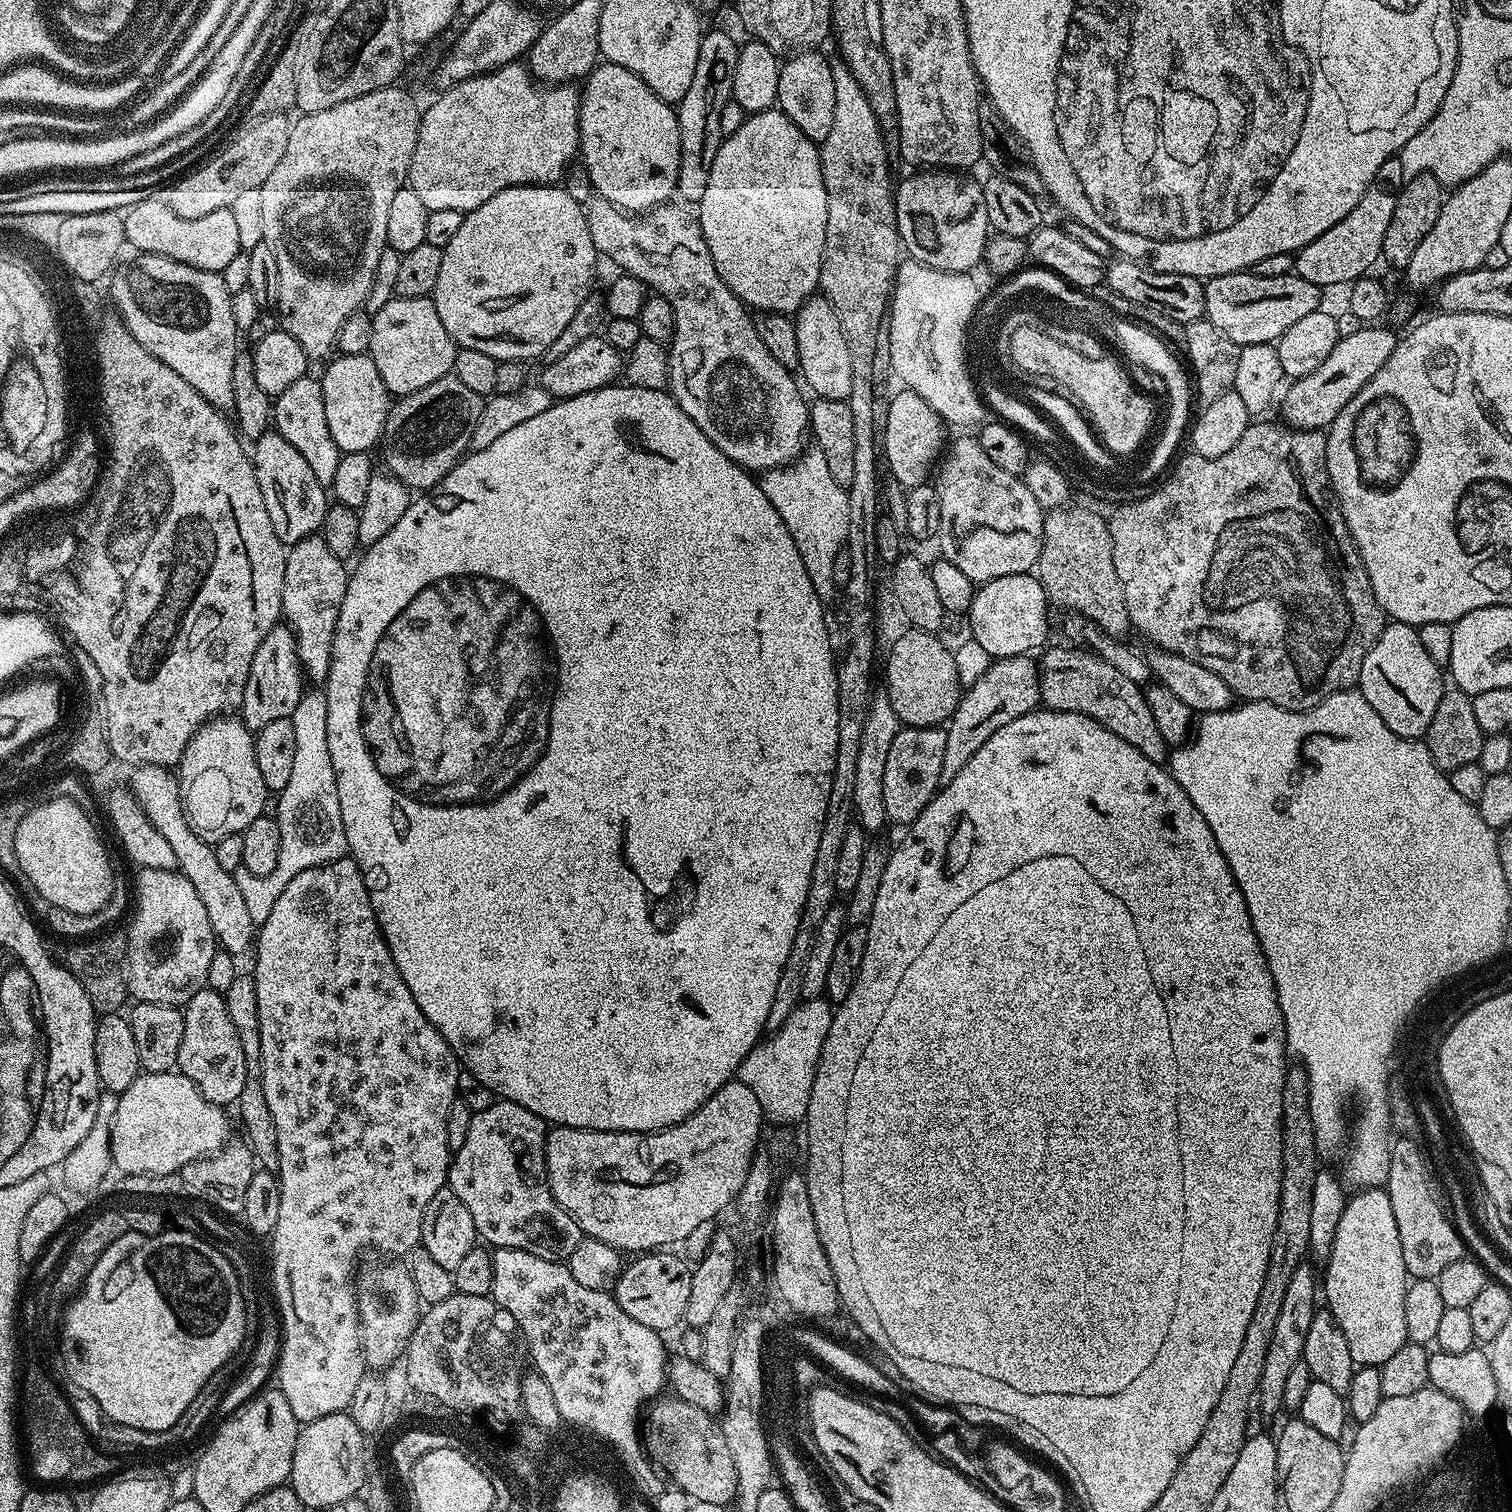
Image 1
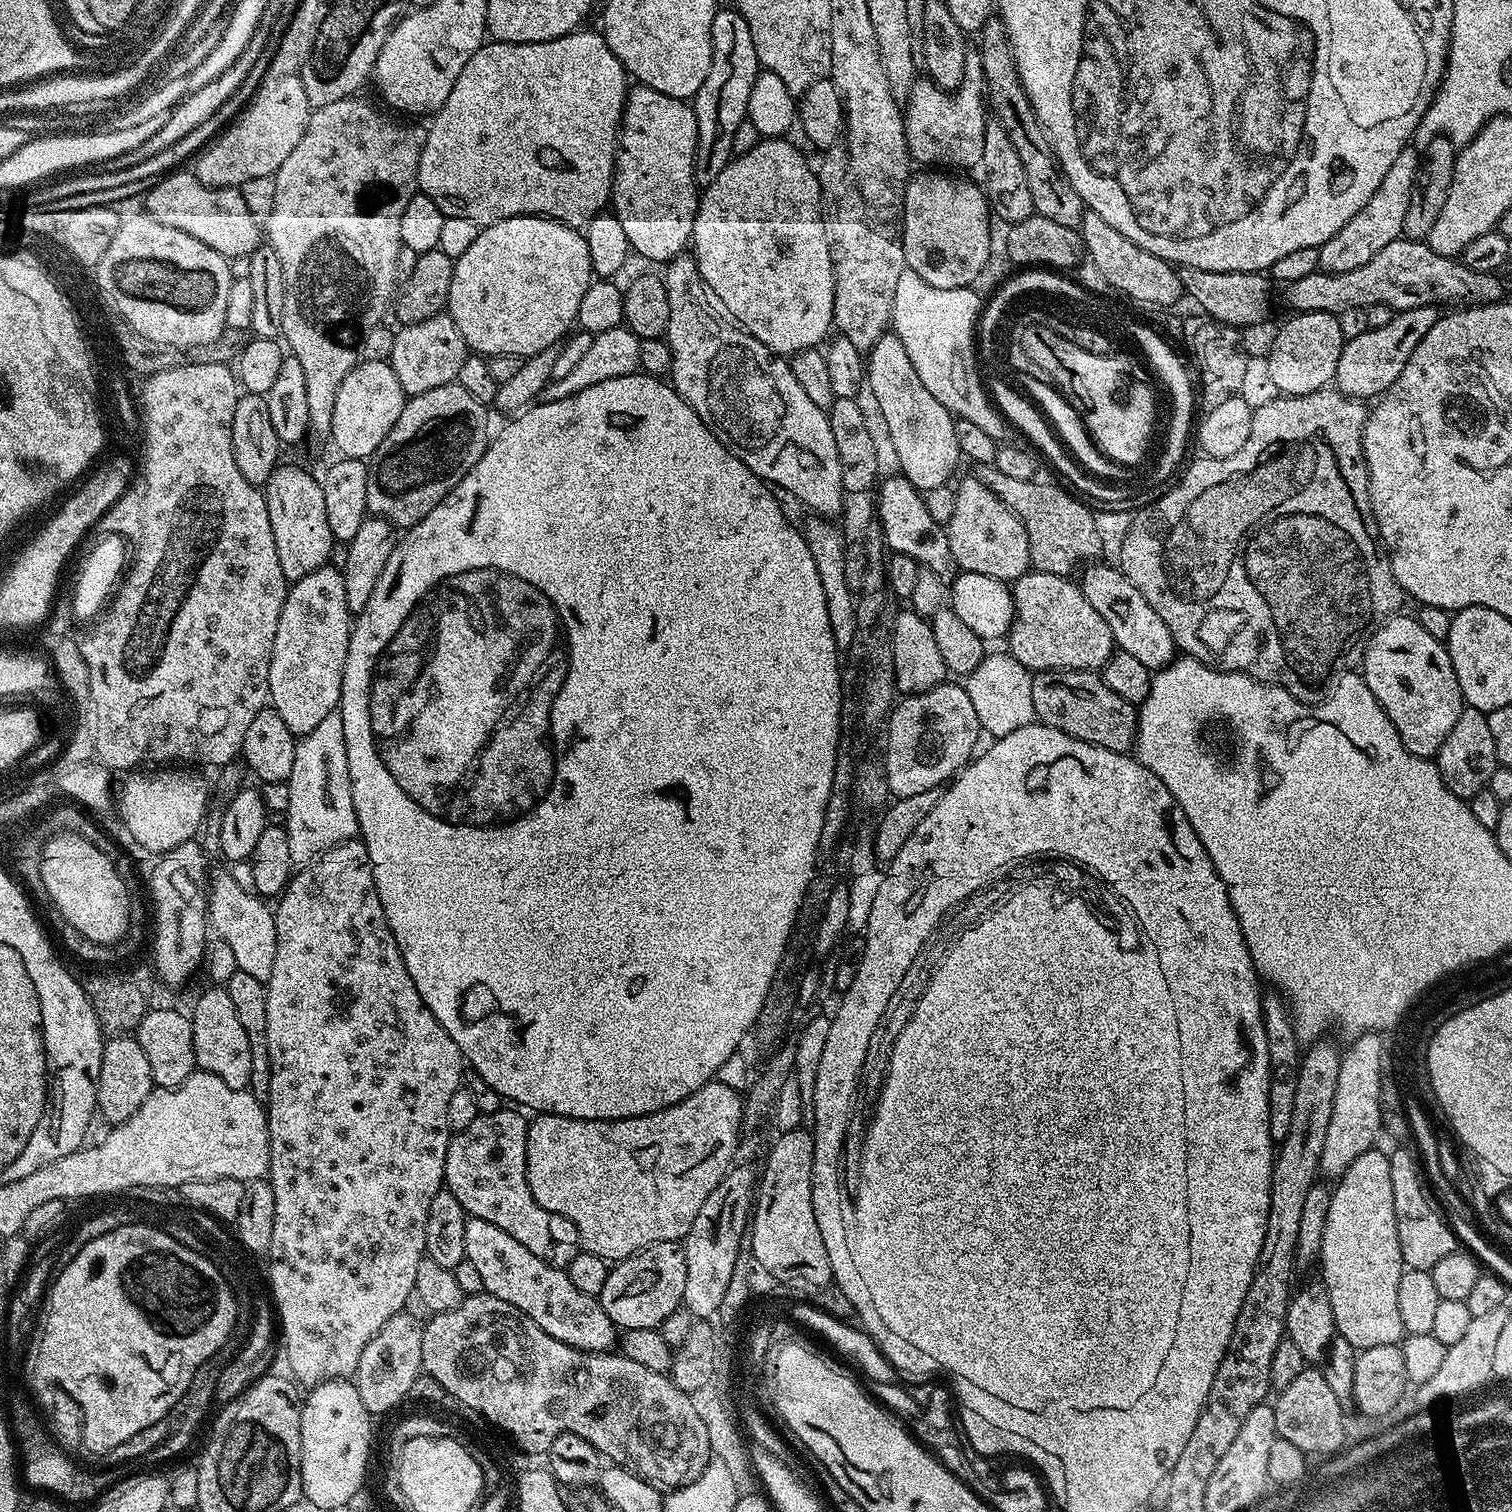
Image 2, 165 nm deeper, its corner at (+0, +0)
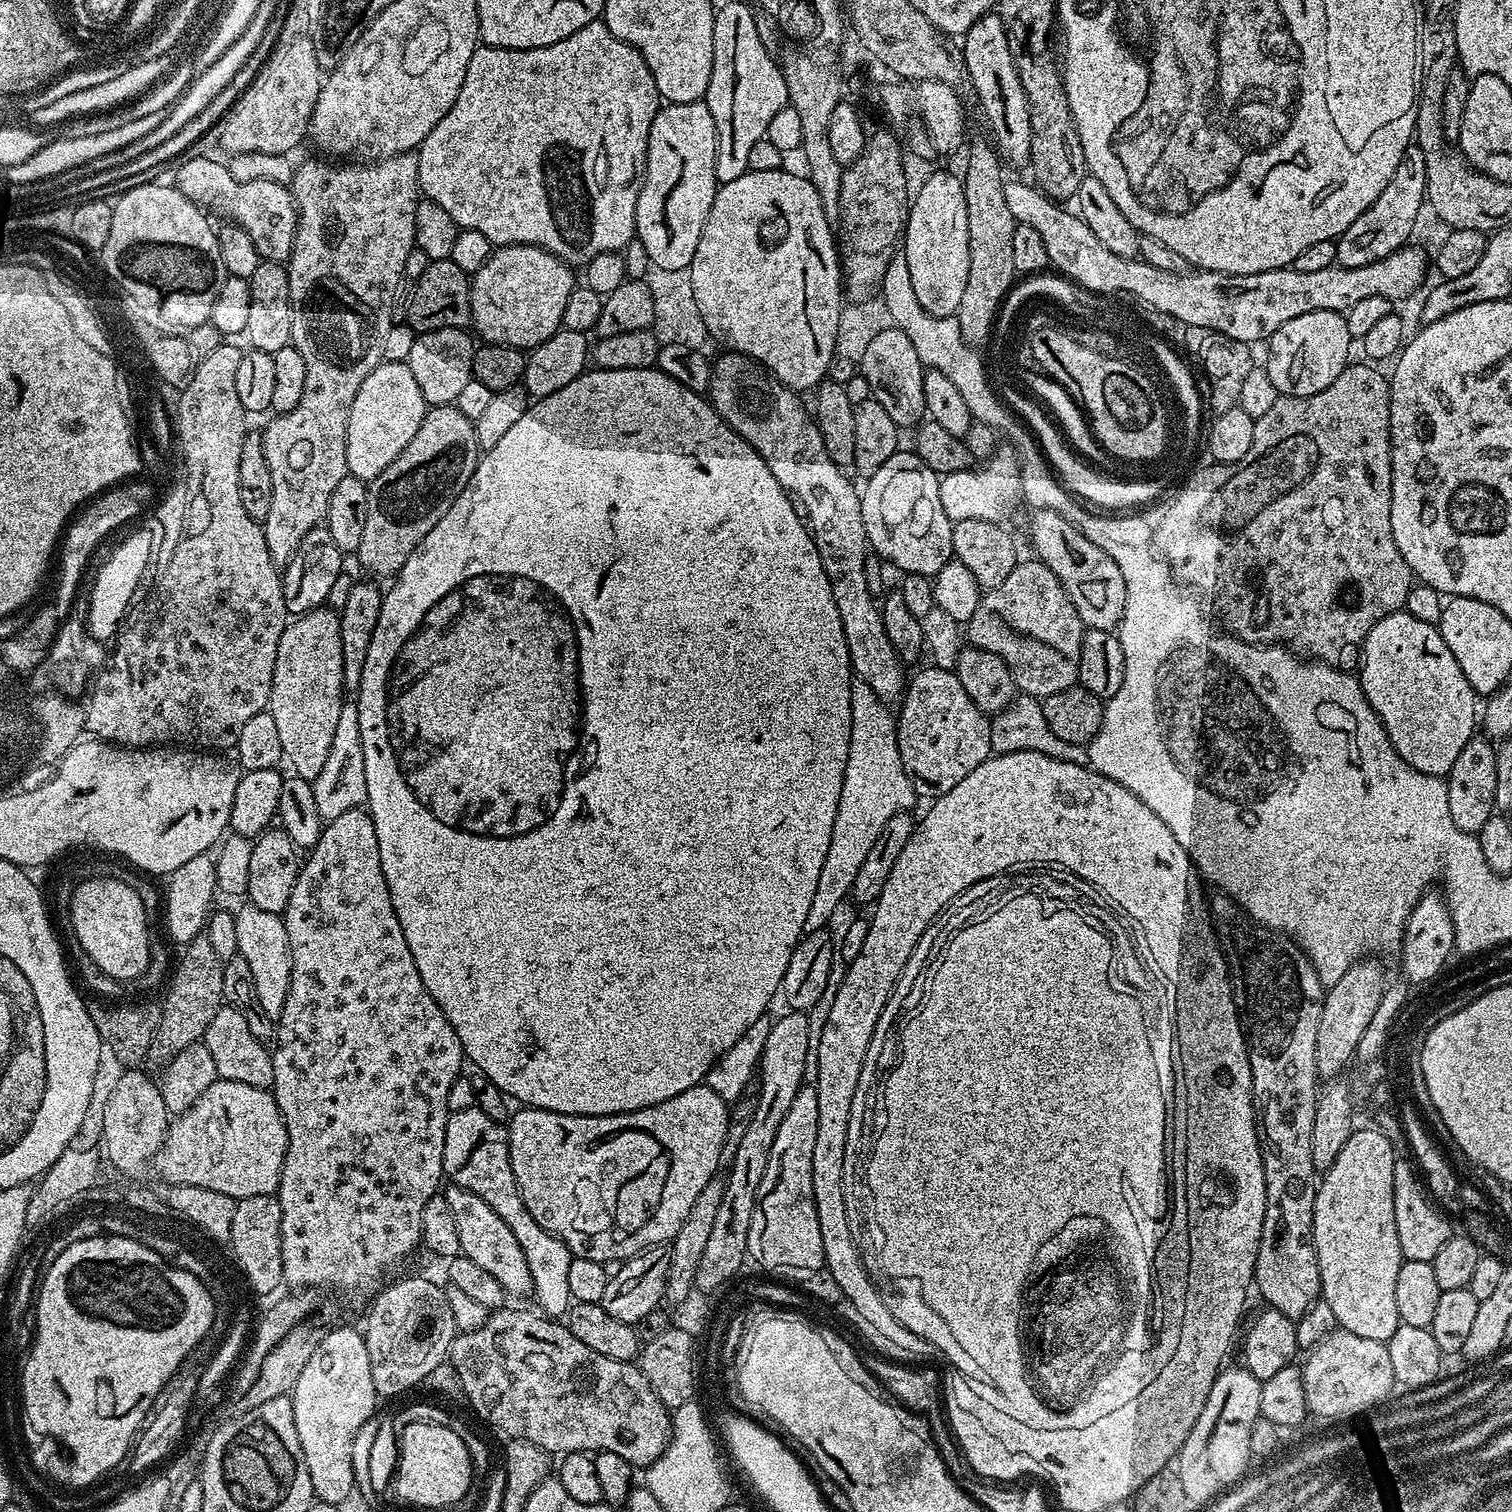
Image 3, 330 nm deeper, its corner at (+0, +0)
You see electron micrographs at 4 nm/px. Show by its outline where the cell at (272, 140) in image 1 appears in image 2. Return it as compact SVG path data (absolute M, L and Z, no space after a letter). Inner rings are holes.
M295 71L275 76L260 85L243 112L195 157L194 174L207 188L239 188L250 178L275 177L290 150L298 146L310 115L306 86Z

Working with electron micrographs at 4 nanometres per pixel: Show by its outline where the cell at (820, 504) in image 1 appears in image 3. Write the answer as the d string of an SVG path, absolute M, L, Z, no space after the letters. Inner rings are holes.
M853 679L850 694L851 732L850 750L846 758L846 774L842 782L842 794L838 798L838 814L834 814L834 834L830 834L830 850L826 850L826 862L822 862L822 874L818 878L818 890L814 890L814 902L810 902L810 914L806 914L805 932L813 932L827 925L834 906L842 902L852 891L852 883L861 869L863 859L870 854L875 839L883 826L896 813L909 811L918 797L909 782L898 752L897 726L895 713L880 696L862 679Z

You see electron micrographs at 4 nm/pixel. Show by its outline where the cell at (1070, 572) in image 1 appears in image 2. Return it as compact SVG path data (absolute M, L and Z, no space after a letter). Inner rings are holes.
M994 466L981 467L978 478L1024 524L1026 538L1030 542L1031 567L1035 571L1068 576L1077 571L1079 560L1088 562L1099 557L1096 555L1103 550L1104 540L1096 525L1096 516L1066 489L1056 484L1039 484L1036 478L1009 478Z

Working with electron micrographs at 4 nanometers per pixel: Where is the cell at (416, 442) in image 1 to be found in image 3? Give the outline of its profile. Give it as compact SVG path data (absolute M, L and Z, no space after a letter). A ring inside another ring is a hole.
M451 404L429 407L422 426L418 426L418 434L410 438L410 446L368 484L366 530L362 530L362 542L354 553L361 566L376 576L395 577L418 542L454 506L470 482L481 455L473 420Z

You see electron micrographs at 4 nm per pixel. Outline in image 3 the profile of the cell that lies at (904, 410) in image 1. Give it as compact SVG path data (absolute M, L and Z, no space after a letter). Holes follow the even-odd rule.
M893 326L880 332L864 352L858 370L871 386L873 399L885 407L897 427L913 427L925 417L925 395L922 392L924 367L913 342L900 328Z

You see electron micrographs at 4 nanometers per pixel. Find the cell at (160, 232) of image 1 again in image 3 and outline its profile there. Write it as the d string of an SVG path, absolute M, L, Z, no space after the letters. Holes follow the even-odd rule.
M204 156L187 160L179 165L181 168L176 172L174 184L178 191L209 213L217 212L220 216L228 216L224 218L250 234L250 242L254 242L261 260L287 261L292 253L296 233L296 203L292 201L291 191L278 182L234 182L227 163L219 164Z

